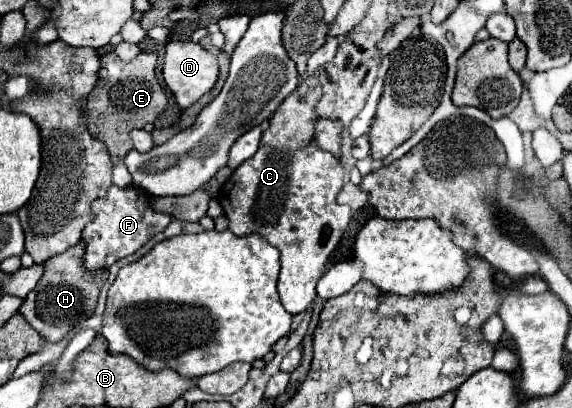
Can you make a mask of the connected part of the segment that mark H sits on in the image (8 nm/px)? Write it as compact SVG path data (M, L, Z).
M80 240L76 246L72 246L66 252L44 262L44 274L38 280L36 288L22 302L20 314L48 342L58 342L72 328L76 328L82 320L86 320L94 314L96 300L98 300L104 280L106 280L104 270L90 272L84 268L84 240Z

